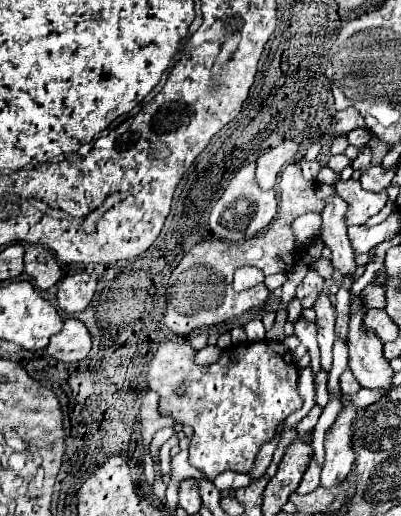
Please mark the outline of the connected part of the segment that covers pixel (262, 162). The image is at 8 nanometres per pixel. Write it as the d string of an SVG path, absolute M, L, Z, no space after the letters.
M283 141L279 147L263 153L257 159L257 169L255 169L255 181L259 189L263 191L273 189L277 173L283 169L285 163L291 163L295 159L297 151L299 151L299 145L295 141Z

